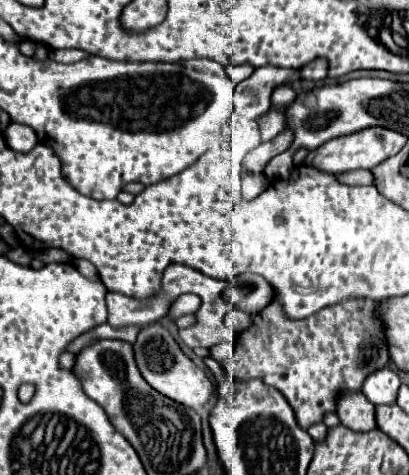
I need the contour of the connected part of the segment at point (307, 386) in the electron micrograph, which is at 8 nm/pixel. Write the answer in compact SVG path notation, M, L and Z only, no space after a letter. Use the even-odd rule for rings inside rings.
M274 300L270 302L262 312L254 316L254 322L248 330L244 330L238 336L236 346L236 378L246 382L260 378L264 384L278 388L290 406L296 412L298 424L302 428L308 428L312 422L320 422L326 412L336 412L336 396L340 390L354 390L360 392L360 386L372 370L380 370L388 366L388 348L384 342L384 330L382 324L374 318L378 302L340 302L336 306L326 306L320 310L320 314L314 314L312 318L306 318L302 322L288 320L282 314L280 304Z

